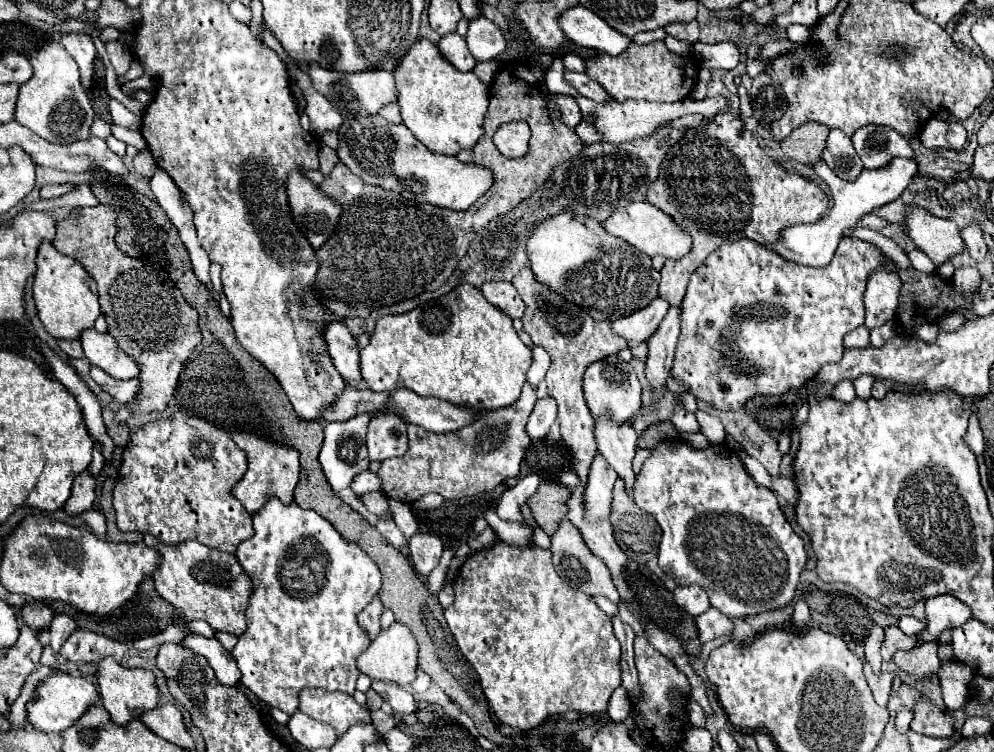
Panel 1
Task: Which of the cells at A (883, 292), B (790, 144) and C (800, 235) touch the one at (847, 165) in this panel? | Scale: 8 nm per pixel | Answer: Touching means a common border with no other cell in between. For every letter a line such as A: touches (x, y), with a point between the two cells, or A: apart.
A: apart
B: touches (825, 145)
C: touches (840, 177)

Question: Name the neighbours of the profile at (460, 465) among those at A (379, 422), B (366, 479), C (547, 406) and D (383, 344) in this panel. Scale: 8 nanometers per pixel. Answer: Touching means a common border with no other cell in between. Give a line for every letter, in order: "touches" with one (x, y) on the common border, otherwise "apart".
A: touches (406, 451)
B: touches (381, 481)
C: touches (527, 421)
D: touches (507, 405)

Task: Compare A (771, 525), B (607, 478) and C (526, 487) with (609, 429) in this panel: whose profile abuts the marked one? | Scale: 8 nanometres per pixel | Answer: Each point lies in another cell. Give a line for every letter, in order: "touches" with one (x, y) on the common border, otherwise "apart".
A: touches (635, 484)
B: touches (609, 464)
C: apart

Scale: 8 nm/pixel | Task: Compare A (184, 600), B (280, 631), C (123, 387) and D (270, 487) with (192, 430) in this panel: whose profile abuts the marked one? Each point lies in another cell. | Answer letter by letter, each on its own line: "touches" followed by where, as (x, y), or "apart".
A: touches (188, 539)
B: touches (249, 536)
C: apart
D: touches (240, 477)

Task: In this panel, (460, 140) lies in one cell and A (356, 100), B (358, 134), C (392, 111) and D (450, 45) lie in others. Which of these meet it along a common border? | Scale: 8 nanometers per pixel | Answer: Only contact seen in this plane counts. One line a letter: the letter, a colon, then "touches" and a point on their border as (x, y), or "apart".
A: touches (395, 87)
B: touches (423, 142)
C: touches (400, 112)
D: touches (448, 61)

